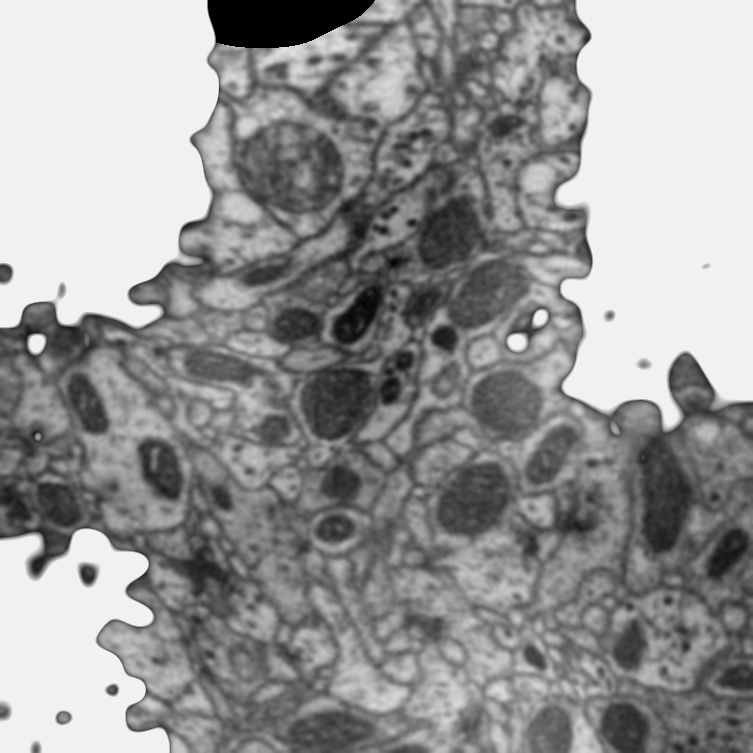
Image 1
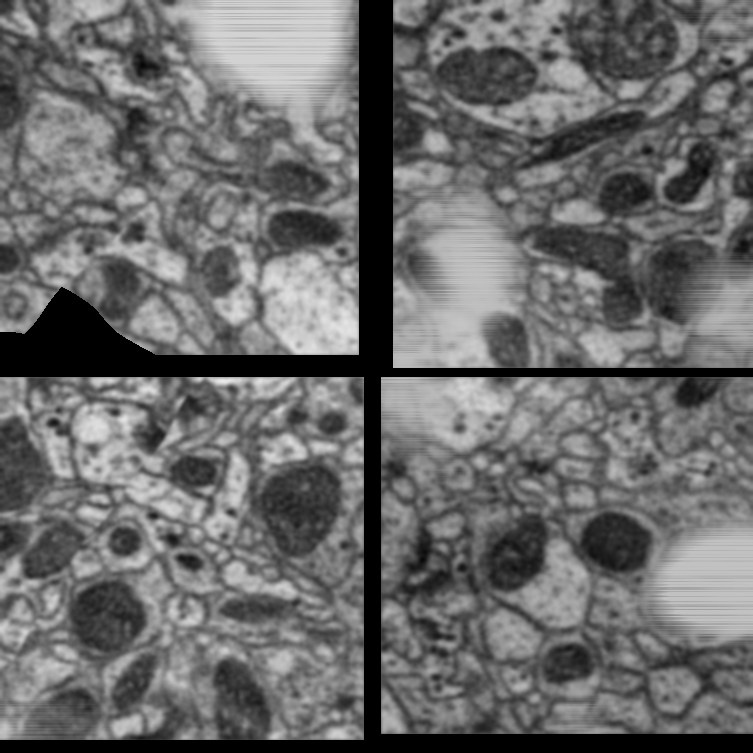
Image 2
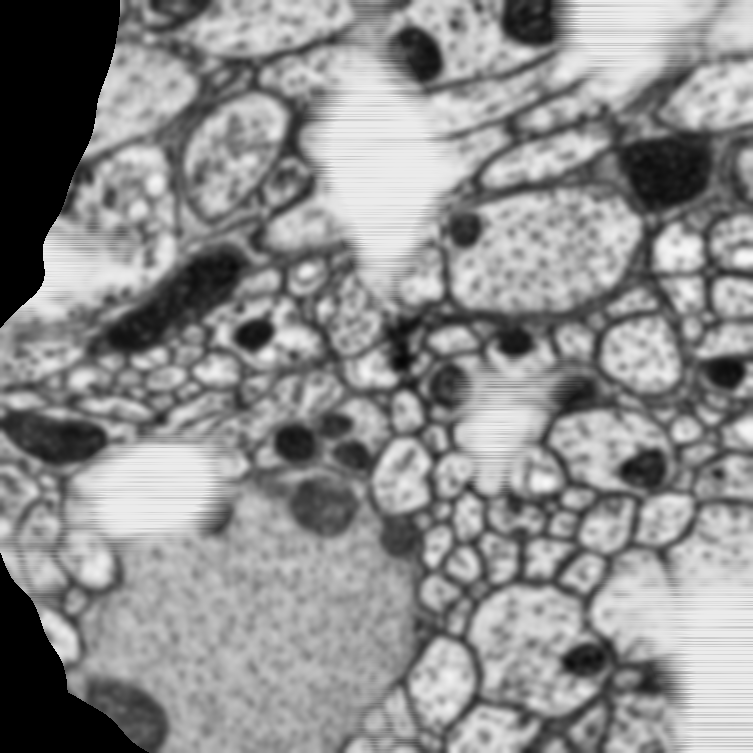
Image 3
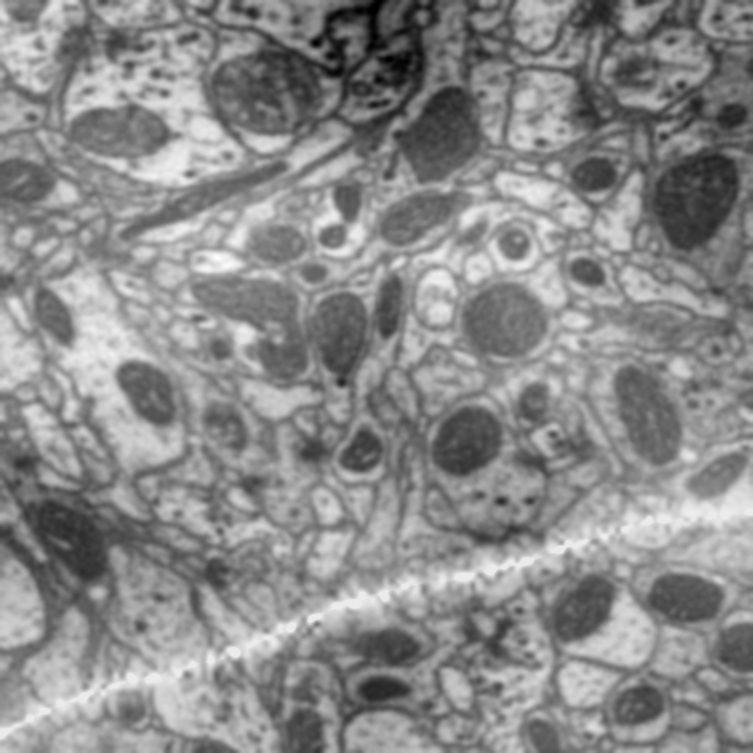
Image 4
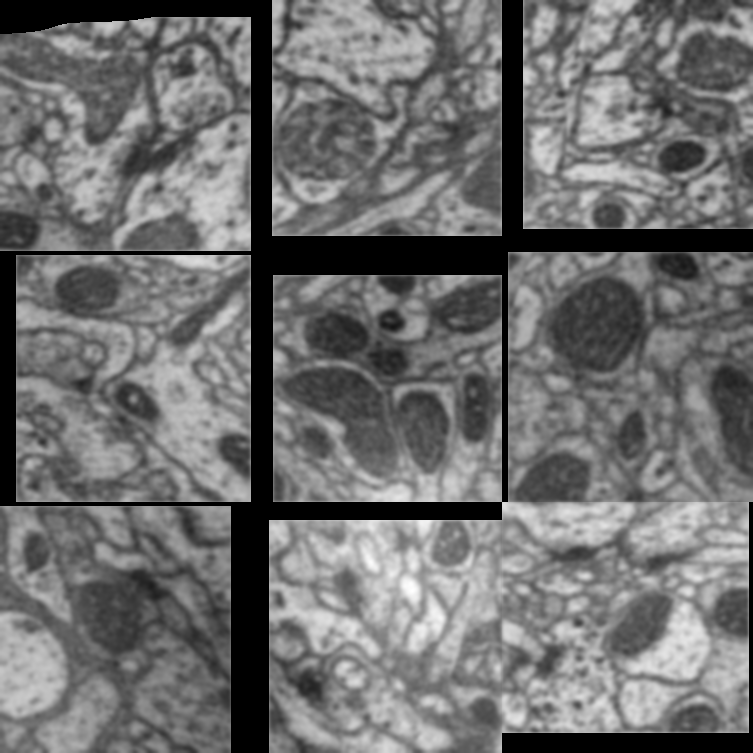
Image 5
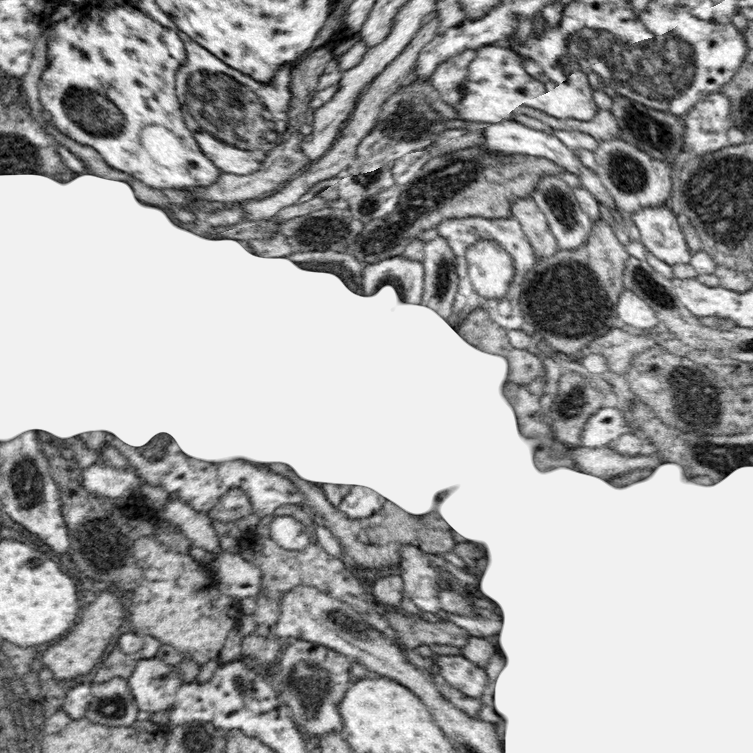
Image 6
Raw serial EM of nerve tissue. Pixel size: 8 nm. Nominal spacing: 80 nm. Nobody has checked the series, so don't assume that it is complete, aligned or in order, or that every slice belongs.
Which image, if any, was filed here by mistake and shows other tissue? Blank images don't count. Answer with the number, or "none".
3

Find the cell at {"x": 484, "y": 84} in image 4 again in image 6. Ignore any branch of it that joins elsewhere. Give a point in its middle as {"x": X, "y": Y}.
{"x": 451, "y": 77}

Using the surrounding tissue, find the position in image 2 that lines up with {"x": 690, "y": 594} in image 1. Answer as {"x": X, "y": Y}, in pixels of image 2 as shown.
{"x": 672, "y": 412}

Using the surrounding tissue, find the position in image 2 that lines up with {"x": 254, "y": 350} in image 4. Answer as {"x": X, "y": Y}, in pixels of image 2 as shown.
{"x": 596, "y": 297}

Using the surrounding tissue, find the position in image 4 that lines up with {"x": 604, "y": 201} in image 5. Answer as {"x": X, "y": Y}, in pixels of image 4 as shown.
{"x": 514, "y": 219}

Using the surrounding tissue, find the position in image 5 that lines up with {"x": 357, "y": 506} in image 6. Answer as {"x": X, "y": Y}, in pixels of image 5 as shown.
{"x": 421, "y": 634}

